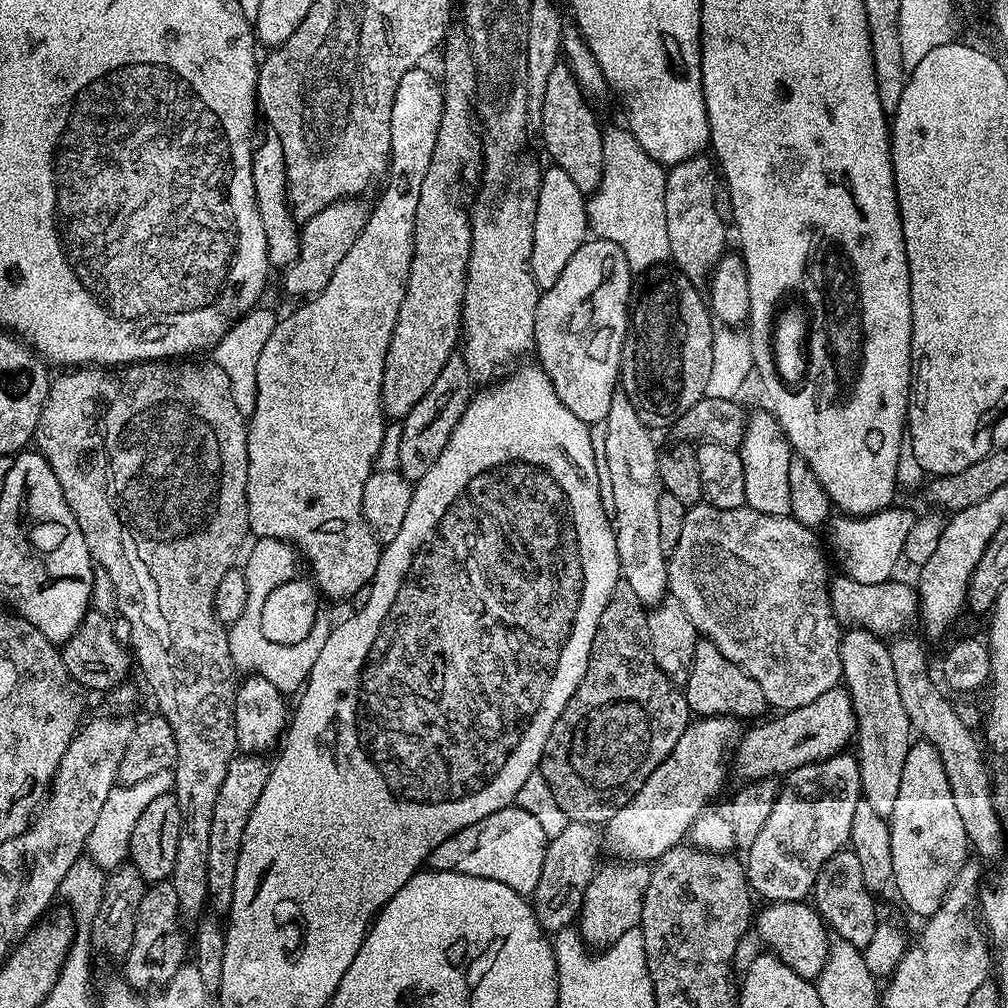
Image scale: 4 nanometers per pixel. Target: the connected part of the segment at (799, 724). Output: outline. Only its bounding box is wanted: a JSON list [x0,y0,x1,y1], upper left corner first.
[734,686,856,782]

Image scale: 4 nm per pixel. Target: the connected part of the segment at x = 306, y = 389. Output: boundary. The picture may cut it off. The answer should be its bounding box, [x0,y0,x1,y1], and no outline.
[246,66,444,598]

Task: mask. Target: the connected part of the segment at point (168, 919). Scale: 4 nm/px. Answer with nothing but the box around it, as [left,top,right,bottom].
[122,879,186,990]

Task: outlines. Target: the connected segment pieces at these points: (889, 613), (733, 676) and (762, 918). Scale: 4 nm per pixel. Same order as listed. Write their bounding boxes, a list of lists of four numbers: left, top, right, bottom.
[[829,574,919,638],[682,638,769,722],[754,900,830,982]]

